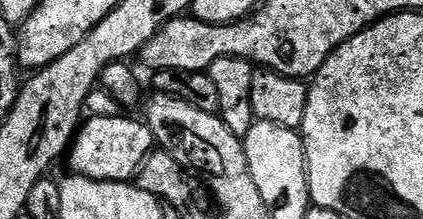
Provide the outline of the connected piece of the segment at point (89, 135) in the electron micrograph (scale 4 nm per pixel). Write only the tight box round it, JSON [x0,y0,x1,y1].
[67,114,155,183]

